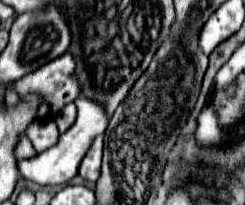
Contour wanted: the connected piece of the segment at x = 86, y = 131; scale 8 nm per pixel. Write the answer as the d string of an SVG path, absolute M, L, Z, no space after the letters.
M78 97L74 103L78 107L78 119L64 135L60 135L58 143L46 151L34 155L32 159L18 161L18 171L24 179L38 183L38 185L68 185L70 179L74 175L78 175L78 165L80 165L82 157L86 155L92 139L96 135L104 133L104 129L108 125L108 115L104 113L104 107L100 107L98 103L94 103L90 99Z

